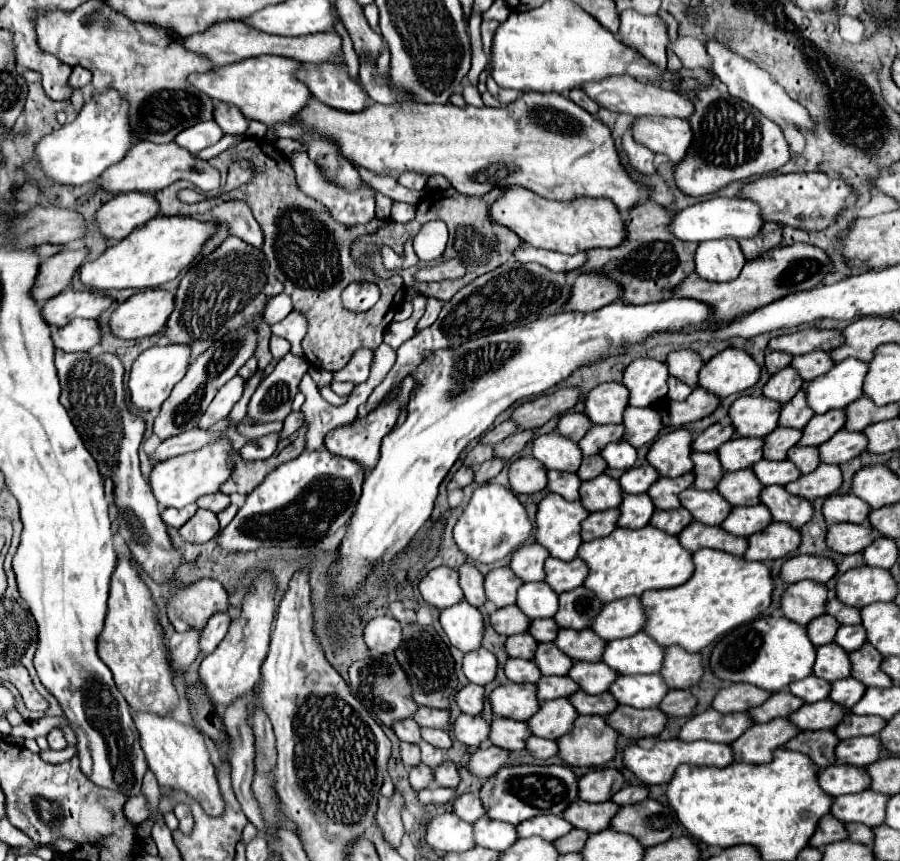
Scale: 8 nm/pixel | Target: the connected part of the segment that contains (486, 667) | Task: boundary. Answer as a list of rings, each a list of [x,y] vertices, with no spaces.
[[[483,647],[469,651],[463,657],[463,673],[475,685],[487,685],[495,679],[497,673],[497,659]]]

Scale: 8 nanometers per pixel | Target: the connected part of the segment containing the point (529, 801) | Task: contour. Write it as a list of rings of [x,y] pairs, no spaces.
[[[519,765],[501,767],[497,775],[487,779],[479,791],[479,799],[489,819],[519,825],[535,815],[561,815],[569,803],[577,801],[577,777],[567,765]]]

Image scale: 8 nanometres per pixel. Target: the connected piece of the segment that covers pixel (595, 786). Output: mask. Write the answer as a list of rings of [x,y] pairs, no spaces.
[[[617,769],[589,771],[579,779],[579,799],[587,803],[609,801],[613,793],[623,787],[623,775]]]

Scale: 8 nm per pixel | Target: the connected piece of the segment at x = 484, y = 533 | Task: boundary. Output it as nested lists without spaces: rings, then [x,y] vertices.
[[[485,483],[473,491],[473,497],[461,517],[455,523],[453,539],[457,547],[473,561],[495,563],[511,555],[517,547],[525,543],[533,529],[531,519],[527,517],[525,507],[519,503],[515,493],[497,483]]]

